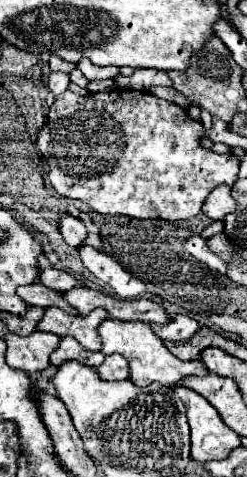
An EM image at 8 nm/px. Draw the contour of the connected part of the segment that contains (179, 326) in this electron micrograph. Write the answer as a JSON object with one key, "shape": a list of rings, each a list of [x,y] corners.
{"shape":[[[175,315],[165,325],[151,325],[151,329],[163,339],[163,341],[187,341],[197,329],[199,323],[185,315]]]}

